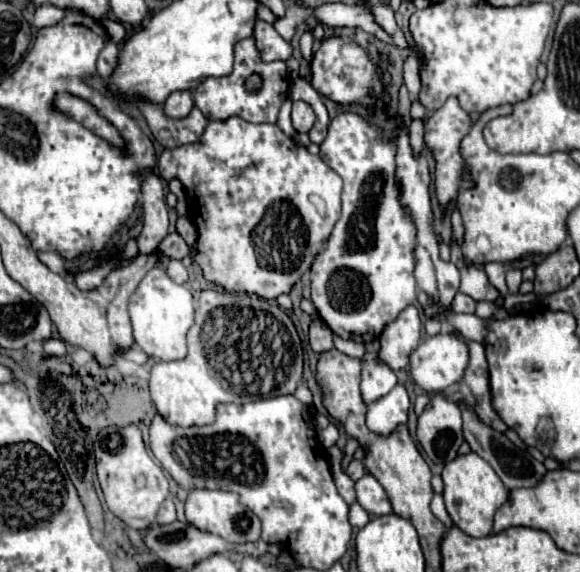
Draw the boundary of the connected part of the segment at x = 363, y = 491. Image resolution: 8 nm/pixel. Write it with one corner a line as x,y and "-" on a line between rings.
364,474
360,480
356,480
356,496
358,496
358,504
372,516
384,516
384,514
392,514
392,506
388,502
388,496
382,488
382,484
372,476
372,474

